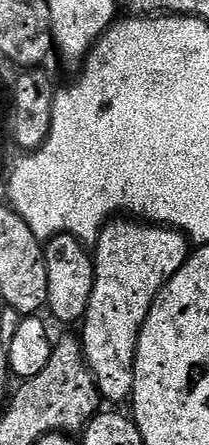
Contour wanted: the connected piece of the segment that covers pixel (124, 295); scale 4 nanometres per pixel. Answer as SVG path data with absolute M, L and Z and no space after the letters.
M127 218L112 219L103 227L98 240L93 245L93 267L95 281L93 294L89 298L87 313L83 315L81 329L81 343L87 367L91 370L91 377L99 387L99 395L104 401L112 400L112 405L130 401L133 382L135 381L135 351L139 341L139 332L143 328L145 318L157 298L161 289L181 270L189 255L189 241L182 232L172 230L166 226L152 226L147 222L132 222Z

